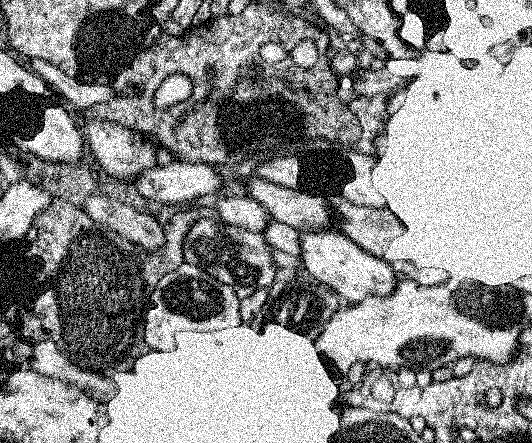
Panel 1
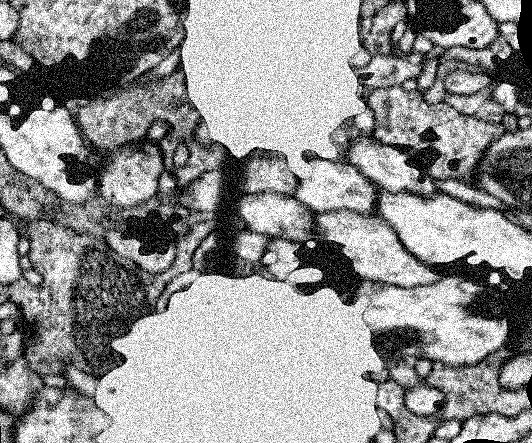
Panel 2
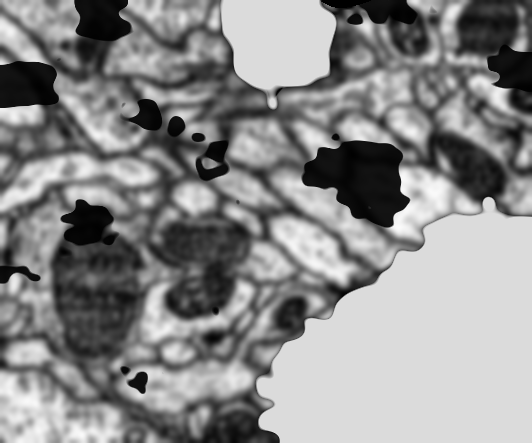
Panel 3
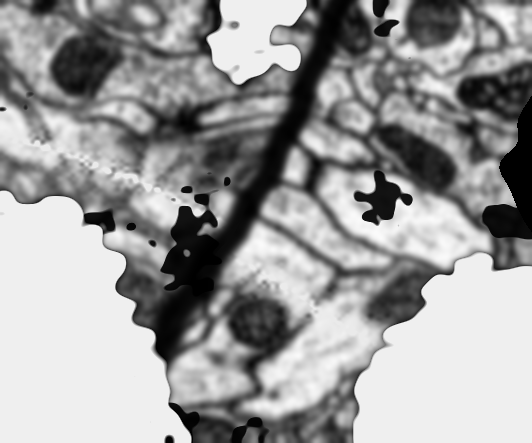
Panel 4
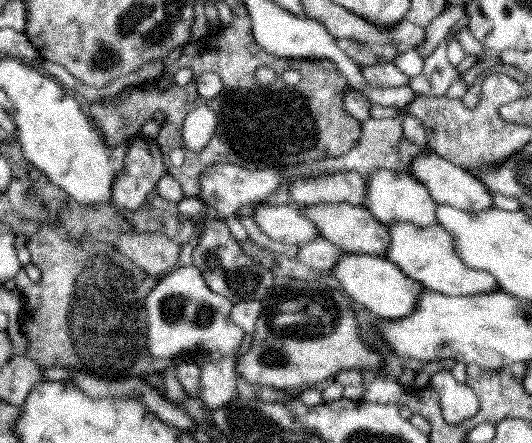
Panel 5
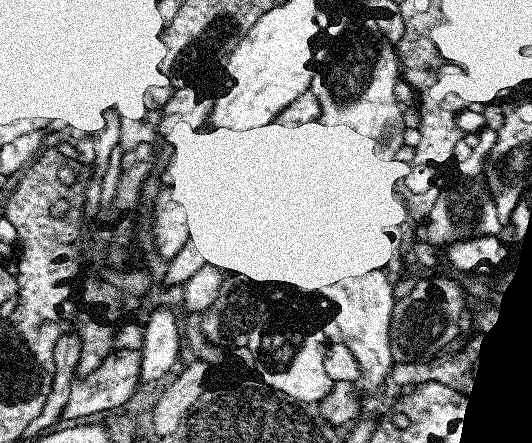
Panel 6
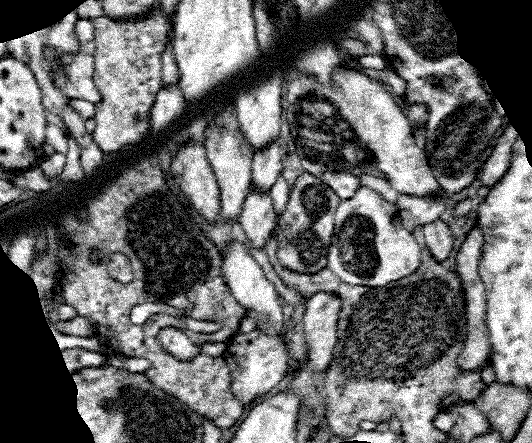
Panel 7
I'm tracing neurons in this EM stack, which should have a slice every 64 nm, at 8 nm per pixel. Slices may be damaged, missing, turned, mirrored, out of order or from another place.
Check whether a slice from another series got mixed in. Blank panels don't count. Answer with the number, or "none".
none

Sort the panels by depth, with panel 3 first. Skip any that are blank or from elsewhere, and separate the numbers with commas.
3, 4, 6, 1, 7, 2, 5

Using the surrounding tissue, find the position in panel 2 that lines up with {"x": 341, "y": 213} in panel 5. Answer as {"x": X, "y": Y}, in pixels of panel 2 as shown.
{"x": 282, "y": 207}

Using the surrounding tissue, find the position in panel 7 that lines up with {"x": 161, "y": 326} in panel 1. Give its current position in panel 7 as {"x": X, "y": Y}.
{"x": 394, "y": 263}

